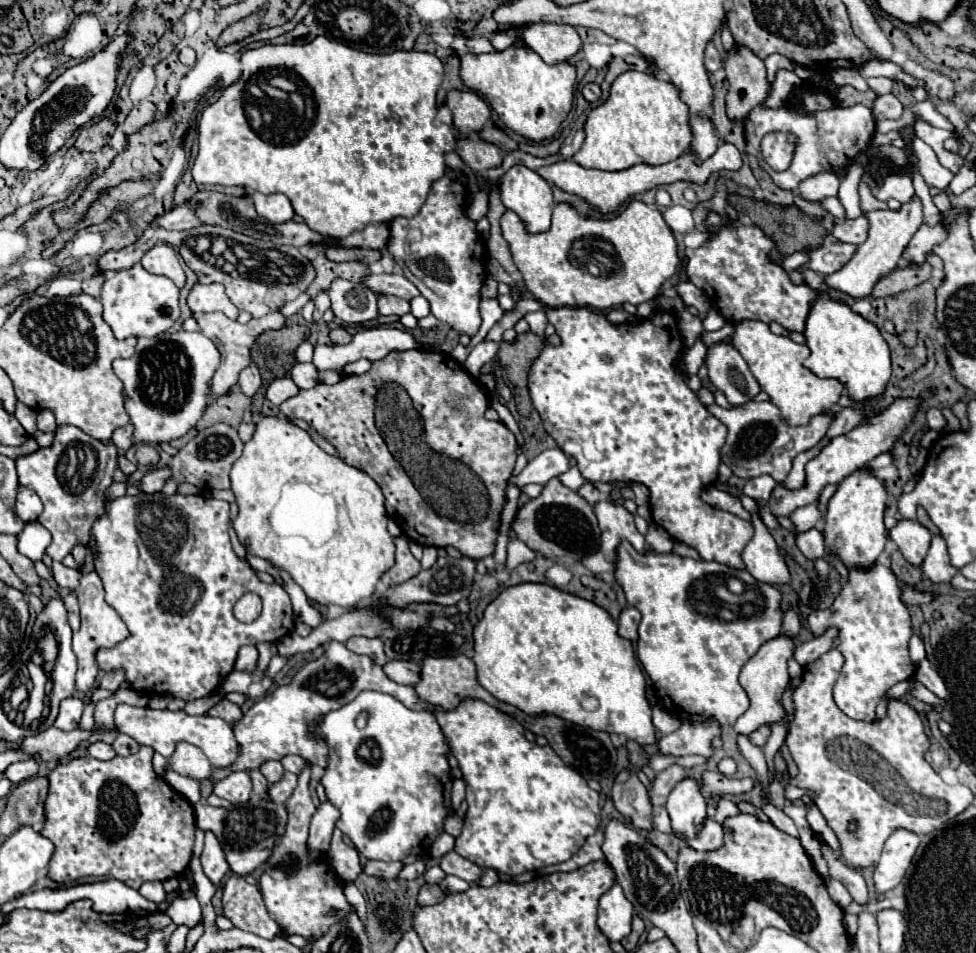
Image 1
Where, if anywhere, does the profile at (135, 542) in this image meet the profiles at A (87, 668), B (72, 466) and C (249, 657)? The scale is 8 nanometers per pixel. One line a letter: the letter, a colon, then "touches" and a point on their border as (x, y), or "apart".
A: touches (117, 614)
B: touches (95, 521)
C: touches (238, 650)

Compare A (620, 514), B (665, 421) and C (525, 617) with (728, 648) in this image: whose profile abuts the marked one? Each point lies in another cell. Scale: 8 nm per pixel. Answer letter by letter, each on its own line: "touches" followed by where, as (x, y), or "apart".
A: touches (631, 544)
B: touches (722, 563)
C: touches (640, 665)

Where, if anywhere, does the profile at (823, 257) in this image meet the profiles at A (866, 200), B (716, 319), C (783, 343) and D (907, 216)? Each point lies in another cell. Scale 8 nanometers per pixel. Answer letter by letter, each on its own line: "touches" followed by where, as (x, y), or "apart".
A: apart
B: apart
C: apart
D: touches (844, 264)

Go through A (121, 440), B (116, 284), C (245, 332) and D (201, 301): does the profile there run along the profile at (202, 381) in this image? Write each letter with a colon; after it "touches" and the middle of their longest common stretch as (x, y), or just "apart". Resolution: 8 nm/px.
A: touches (132, 431)
B: touches (153, 336)
C: touches (216, 366)
D: apart

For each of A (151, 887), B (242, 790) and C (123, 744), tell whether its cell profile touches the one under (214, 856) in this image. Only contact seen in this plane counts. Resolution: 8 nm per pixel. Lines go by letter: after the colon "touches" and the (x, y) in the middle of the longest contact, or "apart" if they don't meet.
A: apart
B: apart
C: apart

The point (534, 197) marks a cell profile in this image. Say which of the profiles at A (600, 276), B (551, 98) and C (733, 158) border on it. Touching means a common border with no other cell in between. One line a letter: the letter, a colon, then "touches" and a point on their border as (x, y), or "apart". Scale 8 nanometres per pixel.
A: touches (526, 224)
B: apart
C: touches (543, 178)

